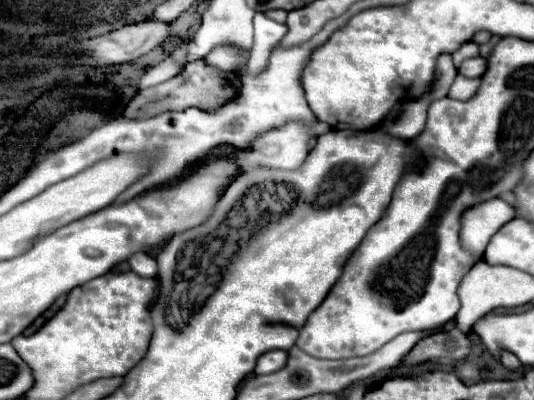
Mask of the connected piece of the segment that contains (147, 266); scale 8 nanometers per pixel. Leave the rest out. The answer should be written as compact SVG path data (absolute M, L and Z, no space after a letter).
M134 254L130 258L130 268L132 268L132 272L136 272L144 278L156 278L156 270L158 270L156 260L150 258L150 254Z

